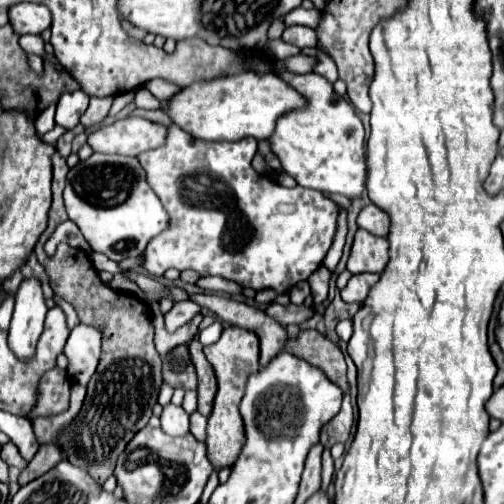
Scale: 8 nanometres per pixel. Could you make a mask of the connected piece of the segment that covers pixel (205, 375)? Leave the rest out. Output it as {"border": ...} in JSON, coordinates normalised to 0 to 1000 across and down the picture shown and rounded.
{"border":[[[383,671],[375,679],[375,698],[383,710],[383,722],[391,730],[391,746],[395,746],[395,817],[403,825],[419,821],[419,806],[423,806],[423,790],[431,782],[431,746],[423,738],[423,726],[411,718],[407,702],[403,702],[403,683]]]}

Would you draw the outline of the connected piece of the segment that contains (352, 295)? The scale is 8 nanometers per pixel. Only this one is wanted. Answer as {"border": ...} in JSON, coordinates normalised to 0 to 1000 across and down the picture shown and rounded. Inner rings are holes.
{"border":[[[704,544],[677,575],[677,591],[685,599],[720,599],[736,567],[748,563],[748,556],[752,556],[752,544]]]}

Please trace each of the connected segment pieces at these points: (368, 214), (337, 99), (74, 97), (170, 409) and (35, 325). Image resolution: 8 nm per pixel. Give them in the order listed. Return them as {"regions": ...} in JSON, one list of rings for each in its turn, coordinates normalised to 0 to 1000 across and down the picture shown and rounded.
{"regions":[[[[732,405],[712,421],[708,448],[744,468],[768,468],[772,464],[772,429],[764,421],[756,421],[744,405]]],[[[550,143],[581,179],[597,183],[613,206],[589,214],[589,222],[569,222],[550,238],[534,286],[542,306],[554,313],[562,341],[569,341],[593,369],[621,373],[633,381],[681,385],[688,393],[716,389],[724,373],[724,254],[692,198],[661,179],[637,147],[589,147]]],[[[165,179],[129,183],[113,202],[109,246],[125,250],[129,258],[145,258],[157,246],[157,234],[173,218],[173,210],[177,210],[177,190]]],[[[335,798],[319,817],[319,849],[339,865],[363,865],[375,857],[375,821],[359,806]]],[[[73,552],[42,560],[30,583],[30,615],[18,647],[18,690],[38,714],[62,714],[85,655],[93,607],[85,599],[81,563]]]]}

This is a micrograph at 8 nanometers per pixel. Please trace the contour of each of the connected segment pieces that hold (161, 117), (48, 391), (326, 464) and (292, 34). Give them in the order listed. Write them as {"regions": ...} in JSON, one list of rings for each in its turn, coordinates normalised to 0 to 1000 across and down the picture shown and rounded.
{"regions":[[[[272,214],[264,226],[268,226],[268,230],[280,230],[280,234],[292,234],[292,238],[300,238],[300,242],[312,242],[312,246],[339,250],[335,230],[327,230],[327,222],[319,222],[319,218],[280,218],[280,214]]],[[[101,730],[97,738],[89,738],[89,750],[81,750],[81,762],[77,762],[77,786],[65,810],[69,817],[62,817],[54,833],[129,817],[137,810],[137,774],[141,774],[141,762],[129,734]]],[[[645,893],[641,897],[641,940],[637,940],[641,952],[637,952],[637,968],[649,972],[649,964],[657,956],[657,944],[661,944],[661,909],[657,909],[653,893]]],[[[569,52],[565,63],[562,63],[562,79],[581,87],[581,91],[593,91],[593,95],[605,95],[605,91],[629,91],[629,67],[609,56],[609,52]]]]}

